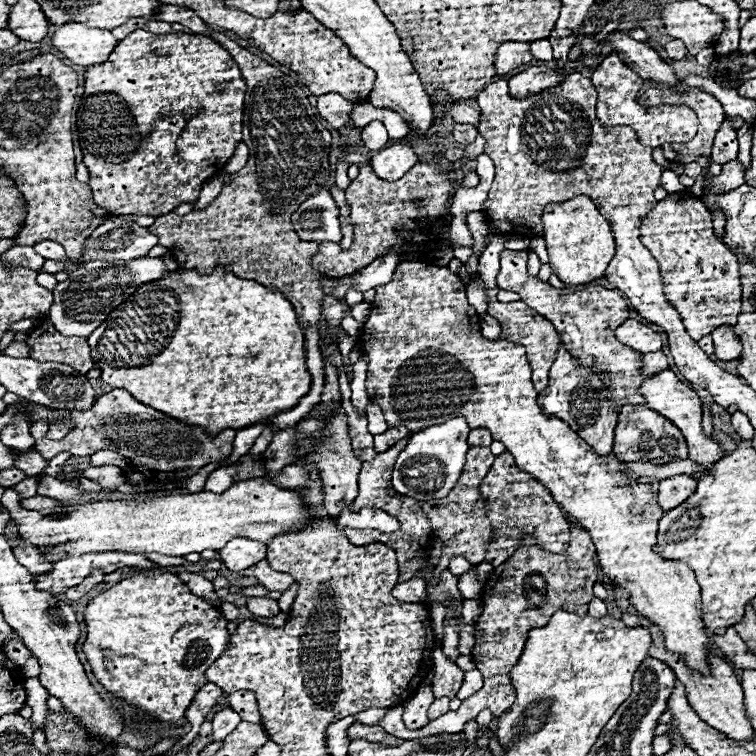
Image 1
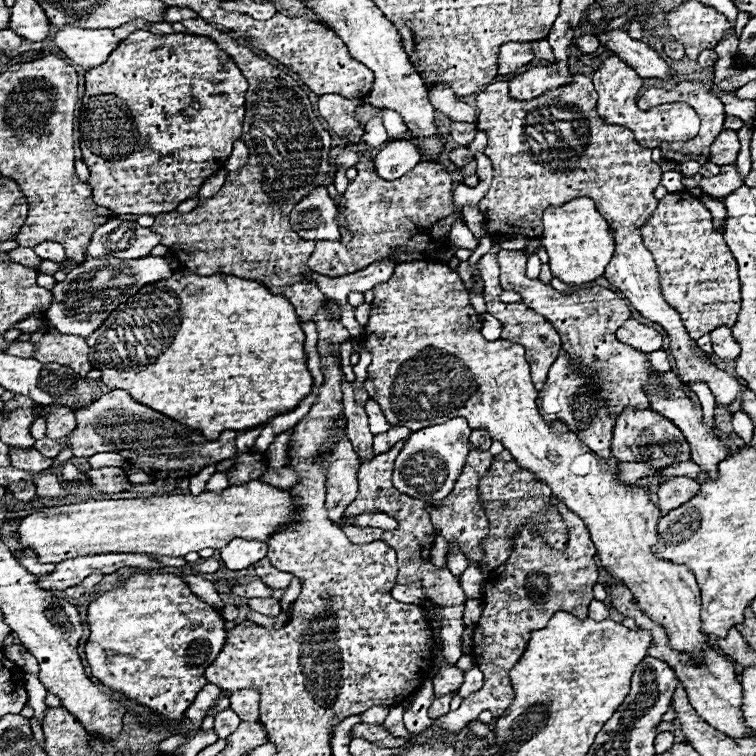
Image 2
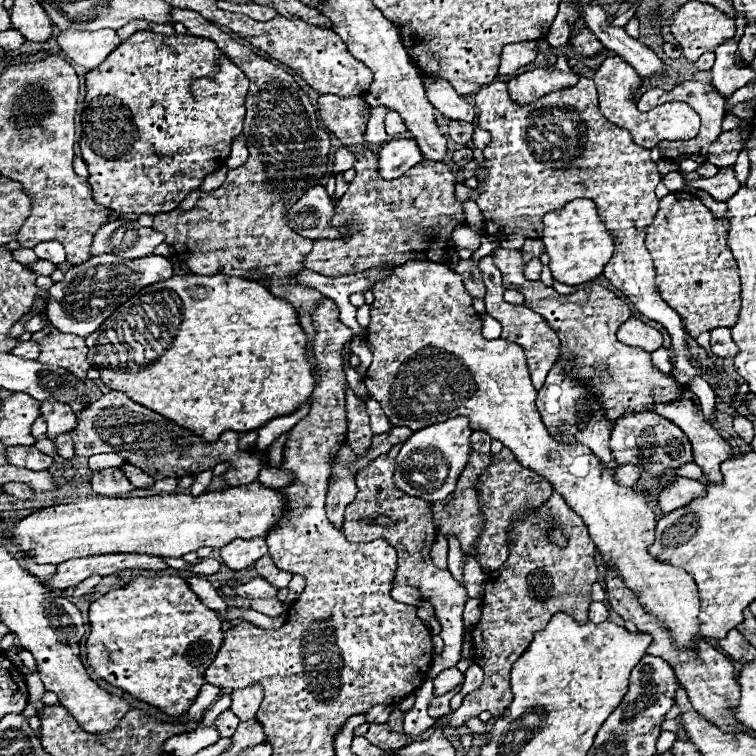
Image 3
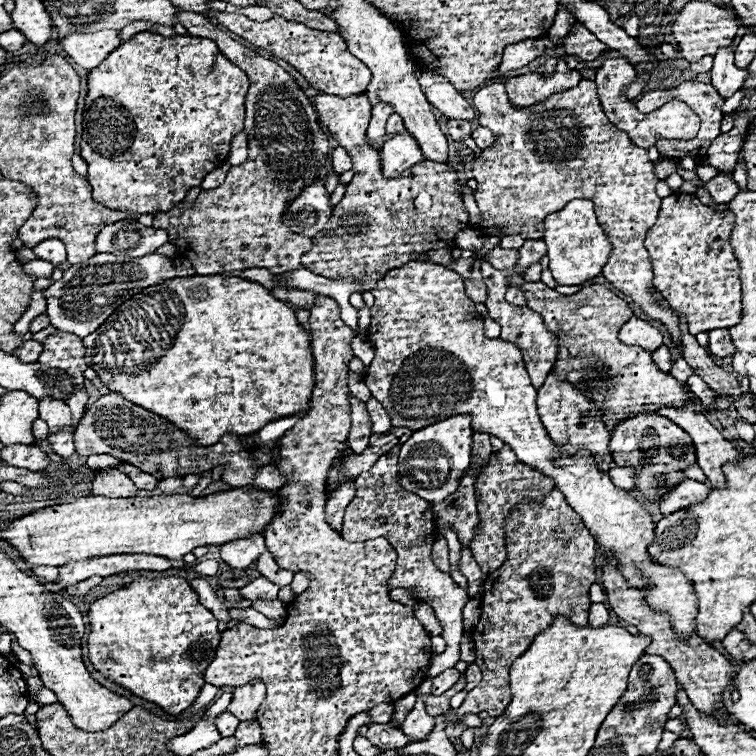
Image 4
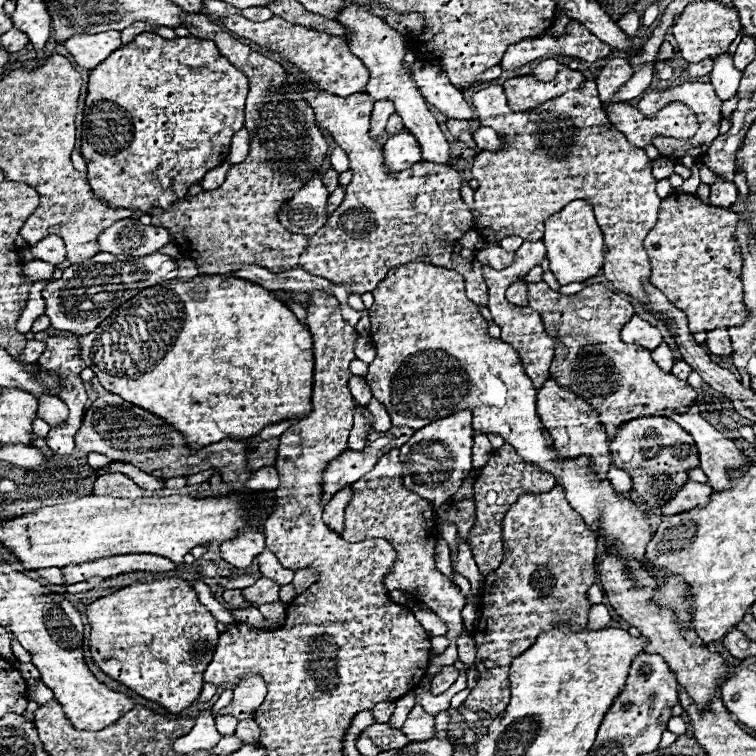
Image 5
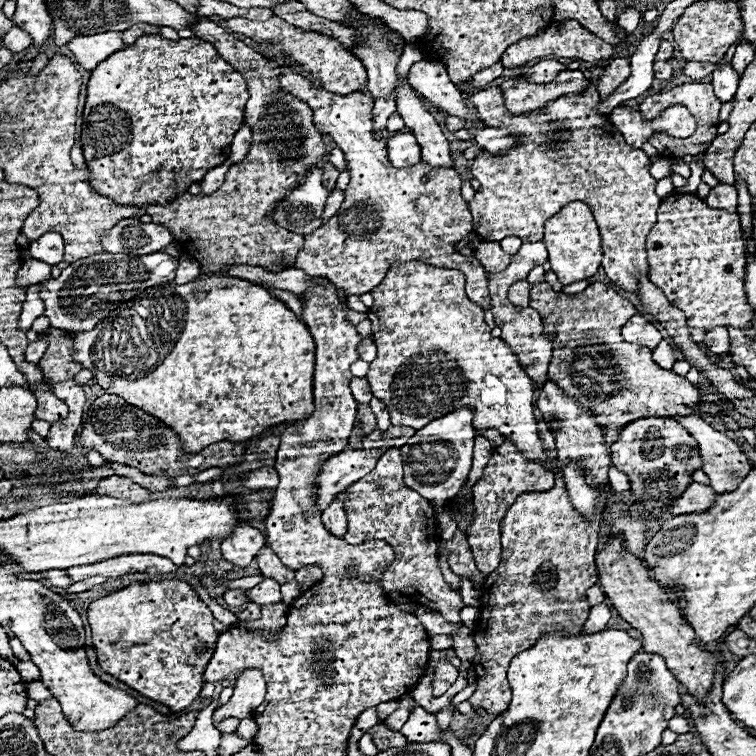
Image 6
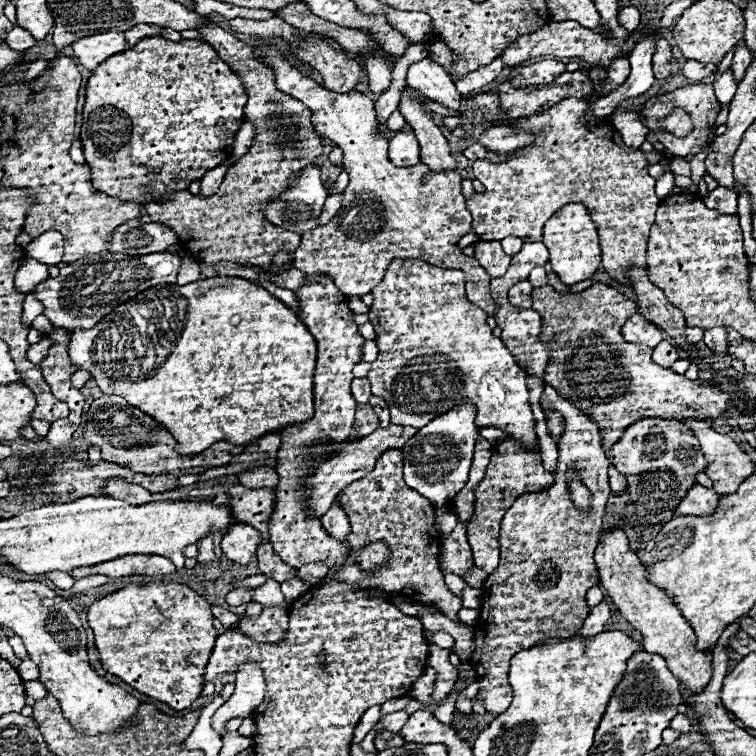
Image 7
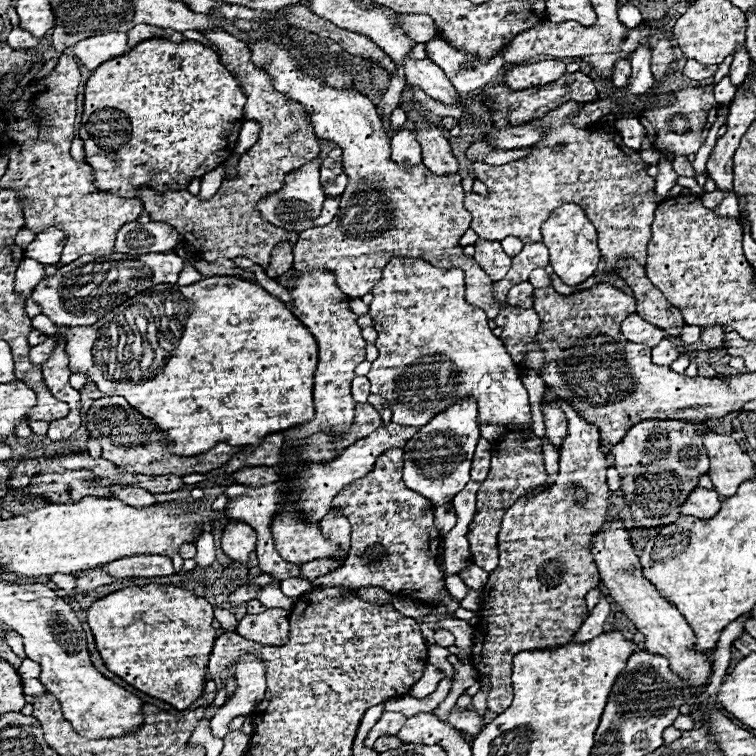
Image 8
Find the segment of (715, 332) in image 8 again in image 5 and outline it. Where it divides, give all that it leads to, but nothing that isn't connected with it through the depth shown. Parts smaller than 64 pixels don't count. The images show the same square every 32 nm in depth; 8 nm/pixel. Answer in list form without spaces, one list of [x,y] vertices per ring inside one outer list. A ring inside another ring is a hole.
[[[716,328],[716,330],[708,332],[706,346],[708,346],[710,354],[716,354],[716,356],[730,356],[732,354],[732,344],[730,344],[730,336],[728,336],[726,328]]]

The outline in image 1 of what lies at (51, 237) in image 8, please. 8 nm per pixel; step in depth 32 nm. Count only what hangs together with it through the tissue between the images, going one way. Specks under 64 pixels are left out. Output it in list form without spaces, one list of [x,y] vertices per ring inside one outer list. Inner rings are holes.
[[[42,240],[34,246],[36,254],[40,254],[44,260],[64,260],[66,254],[64,254],[64,248],[54,242],[54,240]]]

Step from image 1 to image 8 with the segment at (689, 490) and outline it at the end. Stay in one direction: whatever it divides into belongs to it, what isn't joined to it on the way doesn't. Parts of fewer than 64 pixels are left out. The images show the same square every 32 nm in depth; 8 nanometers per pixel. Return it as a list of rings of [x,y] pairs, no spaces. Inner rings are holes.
[[[700,486],[688,496],[686,504],[682,506],[682,514],[696,516],[700,520],[716,516],[718,510],[720,510],[720,496],[714,490],[704,490]]]

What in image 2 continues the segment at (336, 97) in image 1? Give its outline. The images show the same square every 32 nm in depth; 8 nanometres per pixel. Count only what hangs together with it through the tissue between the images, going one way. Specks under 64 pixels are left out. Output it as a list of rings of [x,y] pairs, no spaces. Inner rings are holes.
[[[324,94],[318,98],[320,116],[328,122],[330,130],[336,132],[346,144],[360,144],[364,134],[364,124],[356,118],[356,108],[362,106],[364,100],[350,100],[336,94]]]

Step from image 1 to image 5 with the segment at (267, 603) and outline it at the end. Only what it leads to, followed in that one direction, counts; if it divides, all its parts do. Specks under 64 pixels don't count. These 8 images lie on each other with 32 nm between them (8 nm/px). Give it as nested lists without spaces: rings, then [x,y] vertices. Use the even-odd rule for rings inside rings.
[[[282,602],[258,604],[258,610],[262,612],[262,616],[264,616],[270,630],[278,630],[286,622],[286,604],[282,604]]]

